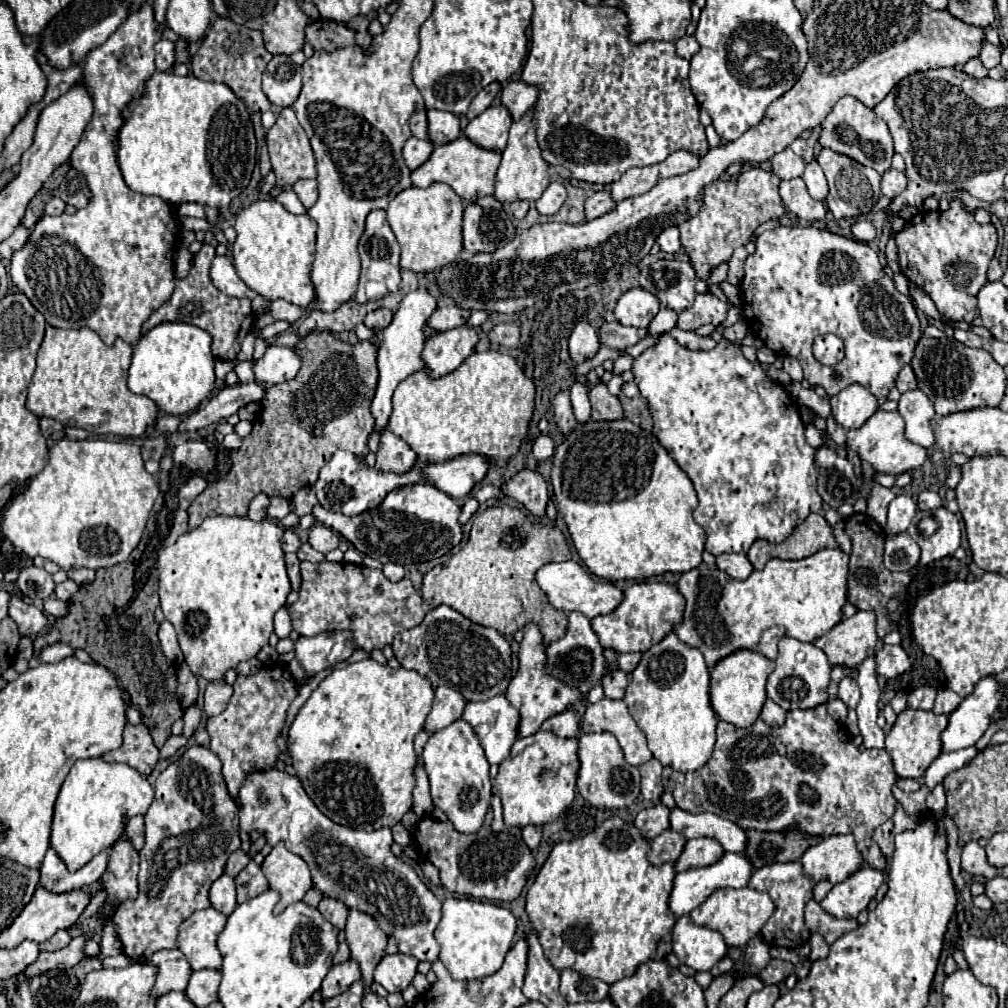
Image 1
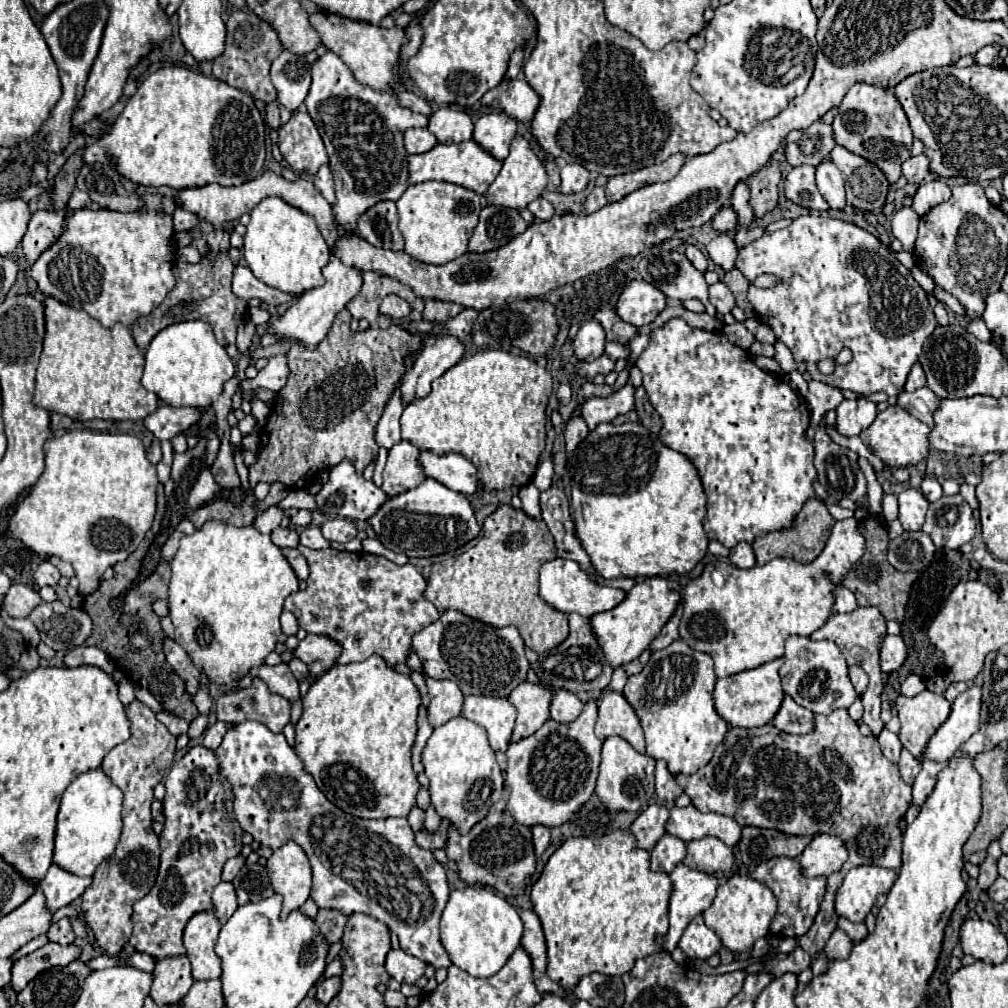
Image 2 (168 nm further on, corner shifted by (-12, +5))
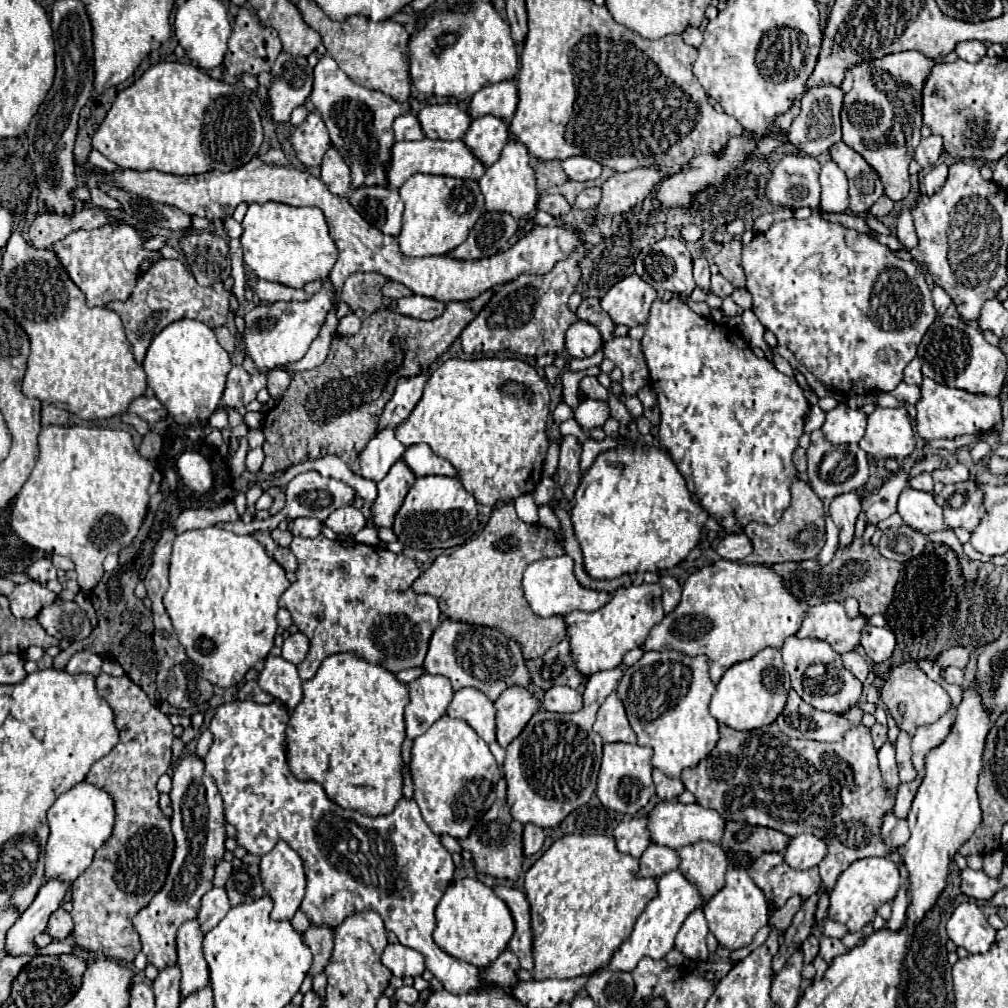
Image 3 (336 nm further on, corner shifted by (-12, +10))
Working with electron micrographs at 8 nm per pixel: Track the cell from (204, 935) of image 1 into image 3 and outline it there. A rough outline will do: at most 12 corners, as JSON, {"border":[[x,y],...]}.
{"border":[[190,920],[178,928],[176,952],[180,998],[210,980],[202,954],[200,926]]}

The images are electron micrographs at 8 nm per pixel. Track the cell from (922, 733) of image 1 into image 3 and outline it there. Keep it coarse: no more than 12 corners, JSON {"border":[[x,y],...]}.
{"border":[[902,662],[880,688],[898,728],[910,736],[950,708],[950,696]]}

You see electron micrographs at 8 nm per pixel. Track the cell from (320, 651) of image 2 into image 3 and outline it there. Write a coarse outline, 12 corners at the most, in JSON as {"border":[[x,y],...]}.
{"border":[[290,634],[282,644],[282,658],[300,664],[308,652],[308,638]]}

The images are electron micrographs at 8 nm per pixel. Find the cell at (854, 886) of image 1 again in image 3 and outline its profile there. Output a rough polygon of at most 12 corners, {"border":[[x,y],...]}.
{"border":[[888,858],[852,862],[828,918],[860,932],[902,880]]}

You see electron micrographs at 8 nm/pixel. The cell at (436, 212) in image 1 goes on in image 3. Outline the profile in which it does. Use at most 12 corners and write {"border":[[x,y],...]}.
{"border":[[414,174],[398,242],[436,256],[484,212],[476,180]]}

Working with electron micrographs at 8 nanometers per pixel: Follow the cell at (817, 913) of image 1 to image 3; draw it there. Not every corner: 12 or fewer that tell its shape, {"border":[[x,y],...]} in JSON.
{"border":[[826,920],[824,934],[842,938],[848,934],[846,926]]}

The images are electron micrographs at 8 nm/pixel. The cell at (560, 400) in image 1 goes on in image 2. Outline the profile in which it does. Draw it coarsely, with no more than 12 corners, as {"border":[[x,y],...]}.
{"border":[[572,415],[566,429],[568,455],[588,435],[582,415]]}

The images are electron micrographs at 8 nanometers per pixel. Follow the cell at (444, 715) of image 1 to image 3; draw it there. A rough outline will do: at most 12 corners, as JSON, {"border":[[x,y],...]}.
{"border":[[446,676],[408,682],[406,736],[444,716],[454,690]]}

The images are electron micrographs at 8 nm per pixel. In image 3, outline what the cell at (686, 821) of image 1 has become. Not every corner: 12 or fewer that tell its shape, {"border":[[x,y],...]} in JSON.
{"border":[[658,802],[650,840],[678,850],[718,844],[724,818],[698,804]]}

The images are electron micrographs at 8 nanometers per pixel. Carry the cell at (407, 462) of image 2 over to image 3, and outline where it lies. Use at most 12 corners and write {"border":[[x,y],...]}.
{"border":[[398,460],[378,482],[370,520],[356,542],[380,544],[378,530],[392,528],[416,478]]}

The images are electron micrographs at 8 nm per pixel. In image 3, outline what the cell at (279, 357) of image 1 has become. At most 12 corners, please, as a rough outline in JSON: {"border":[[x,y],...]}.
{"border":[[234,366],[220,408],[240,408],[266,386],[266,372]]}

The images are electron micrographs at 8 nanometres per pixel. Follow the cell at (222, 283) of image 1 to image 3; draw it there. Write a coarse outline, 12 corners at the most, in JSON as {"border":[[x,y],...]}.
{"border":[[256,280],[254,294],[264,302],[306,300],[322,288],[310,282],[296,290],[284,284]]}

